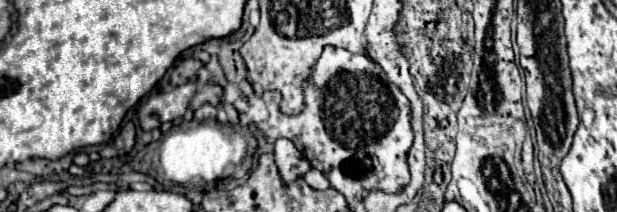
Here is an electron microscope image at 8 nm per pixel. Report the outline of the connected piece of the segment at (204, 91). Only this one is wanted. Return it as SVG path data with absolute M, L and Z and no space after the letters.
M212 83L200 85L198 91L196 91L196 95L194 95L194 99L192 99L192 103L190 103L190 107L192 107L192 109L198 109L198 107L204 105L204 103L212 103L212 105L218 107L220 93L222 93L222 89L220 89L218 85L212 85Z

